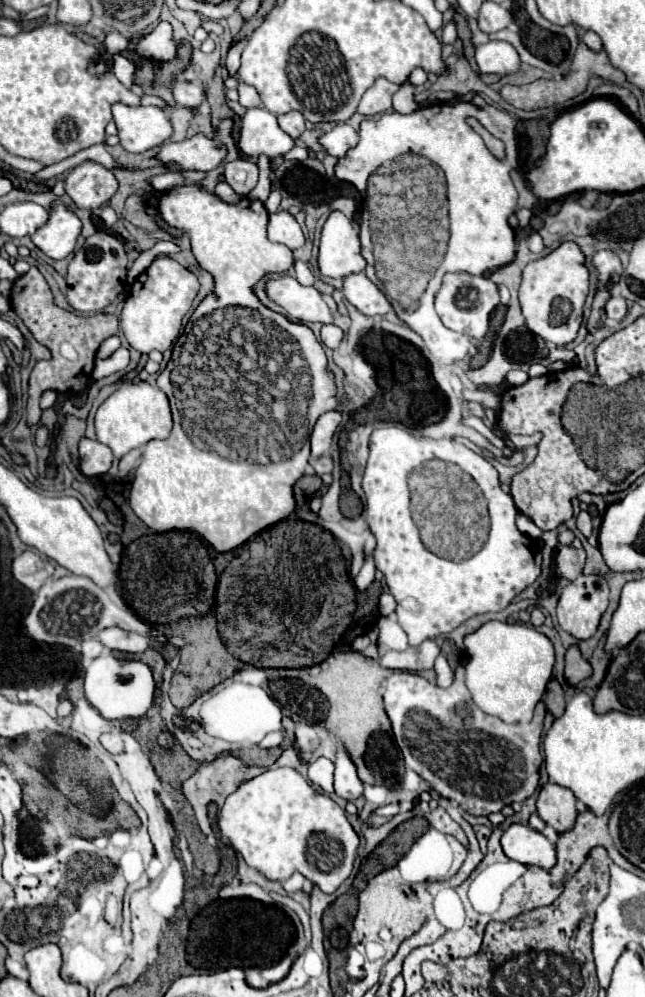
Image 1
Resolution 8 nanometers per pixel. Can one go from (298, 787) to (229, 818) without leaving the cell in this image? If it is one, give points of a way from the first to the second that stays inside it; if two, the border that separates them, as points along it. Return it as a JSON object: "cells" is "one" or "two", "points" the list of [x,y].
{"cells":"one","points":[[264,802]]}

